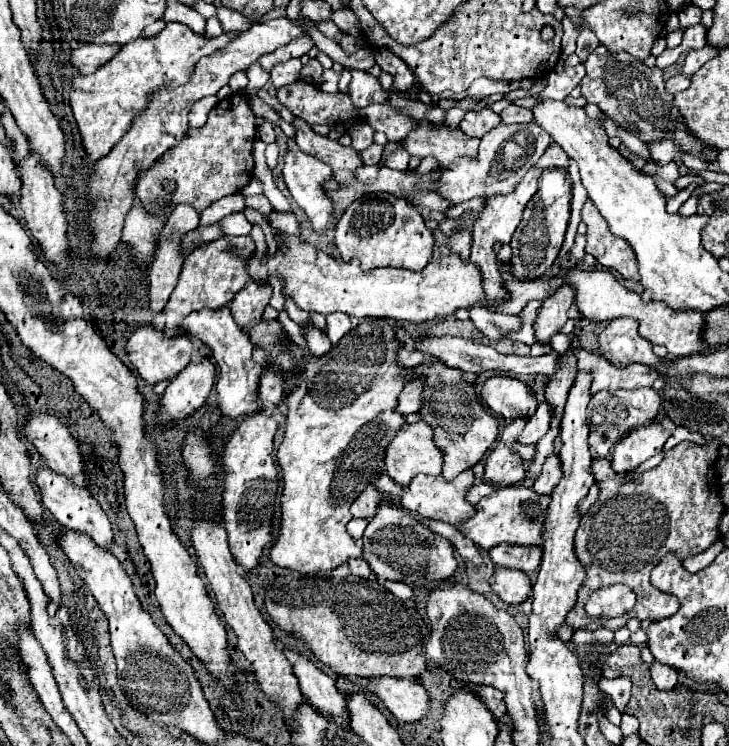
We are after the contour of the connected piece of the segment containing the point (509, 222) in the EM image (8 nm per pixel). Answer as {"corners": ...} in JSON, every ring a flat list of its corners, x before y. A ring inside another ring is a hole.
{"corners":[[550,143,550,147,544,151,544,155,540,157,540,161,536,165,532,165,528,169,528,173,524,175,524,179,514,187,512,193,506,195,494,195,486,199,486,205,482,209,482,213,474,219,472,223,472,235,474,235,474,243,472,243,472,255,470,261,474,261,474,265,478,265,478,269,482,269,482,285,486,285,486,293,490,293,490,301,494,301,494,297,502,297,502,265,496,257,494,251,494,243,508,243,514,229,518,227,518,223,522,221,522,211,526,207,526,203,532,199,532,195,536,193,536,181,540,177,540,173,544,169,568,169,568,155,556,145]]}

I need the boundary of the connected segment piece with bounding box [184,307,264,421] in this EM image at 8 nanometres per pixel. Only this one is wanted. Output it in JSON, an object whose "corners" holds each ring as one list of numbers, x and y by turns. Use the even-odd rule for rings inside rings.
{"corners":[[222,307,218,311,202,309,196,313,190,313,184,319,184,323,194,337,198,337,202,343,206,343,212,349,214,359,220,365,220,379,216,383,216,393,218,393,218,403,220,403,222,413,226,417,238,419,238,421,244,415,254,413,258,409,258,403,256,403,258,383,260,383,260,375,264,373,264,367,254,363,252,343,250,343,248,335,242,333,242,329,236,325,230,309,228,307]]}

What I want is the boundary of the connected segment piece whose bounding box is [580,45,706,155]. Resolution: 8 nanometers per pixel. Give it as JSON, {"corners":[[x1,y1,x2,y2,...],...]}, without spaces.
{"corners":[[598,45,588,55,584,67,586,75,580,81,582,95,588,103,598,105,616,123,616,127,634,125,642,133,642,141,662,141,662,137,670,137,672,141,678,141,688,155,698,155,698,149,706,145,698,137,690,137,690,133,686,133,682,115,672,105,674,95,666,93,662,71,658,67,646,67,632,55,612,55,604,45]]}

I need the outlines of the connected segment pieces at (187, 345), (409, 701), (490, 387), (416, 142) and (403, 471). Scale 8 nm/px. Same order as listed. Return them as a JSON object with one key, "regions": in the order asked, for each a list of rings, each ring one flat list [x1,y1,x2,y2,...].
{"regions":[[[146,325,146,327,140,327,132,333,132,337,126,343,126,353,128,353,130,363,136,367,136,373,148,385,156,385,160,381,174,379,190,363,190,355,194,351,194,347,196,347,196,341,190,337,180,335,180,337,168,339,162,335,162,331,156,331,152,325]],[[374,677,366,679,366,689,376,695,400,723,414,723,426,717,430,709,428,693,414,679]],[[490,377,482,387,482,399,490,407,490,411,504,419,532,417,538,401,534,393,518,379,512,377]],[[426,119,418,121,418,129,406,137,406,141,400,143,410,155,416,157,436,157,440,165,450,165,458,157,476,157,480,139,466,137,458,127,440,127,430,129,430,123]],[[428,423,402,425,394,441,386,445,386,471,398,485,408,485,414,475,440,475,442,453,432,441]]]}

